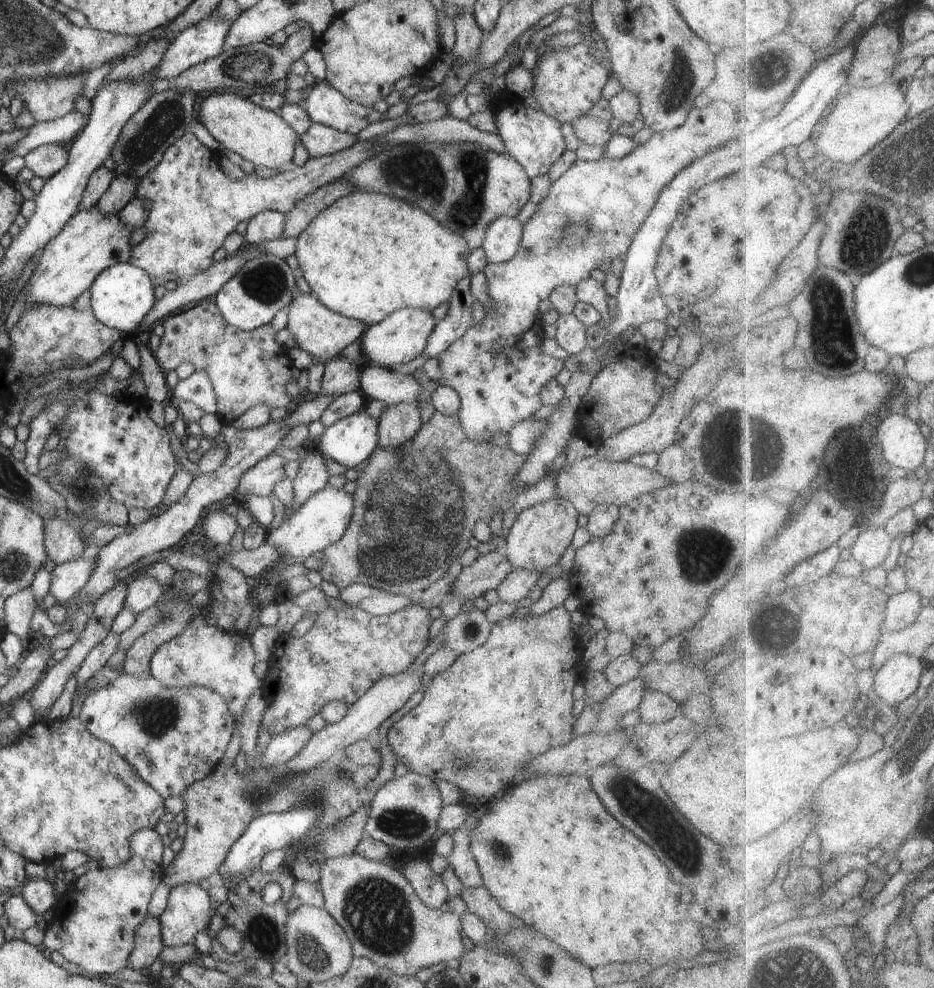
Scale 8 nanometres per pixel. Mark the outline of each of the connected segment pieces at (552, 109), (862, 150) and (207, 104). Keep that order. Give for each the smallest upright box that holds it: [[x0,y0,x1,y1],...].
[[531,42,610,124],[818,83,911,162],[196,93,299,169]]

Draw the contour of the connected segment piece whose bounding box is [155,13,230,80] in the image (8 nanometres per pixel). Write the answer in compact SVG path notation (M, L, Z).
M216 13L182 31L168 45L167 51L155 66L155 78L176 78L192 65L218 56L223 50L224 39L230 25L214 20Z

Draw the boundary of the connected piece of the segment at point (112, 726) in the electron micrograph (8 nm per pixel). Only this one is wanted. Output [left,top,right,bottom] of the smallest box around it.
[78,673,238,798]

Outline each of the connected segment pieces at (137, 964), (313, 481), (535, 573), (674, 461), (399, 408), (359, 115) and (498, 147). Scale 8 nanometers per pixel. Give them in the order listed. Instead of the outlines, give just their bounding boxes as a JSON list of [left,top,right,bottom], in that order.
[[127,915,164,970],[284,449,331,521],[496,569,542,602],[654,443,692,484],[377,403,423,449],[306,80,383,135],[129,116,507,287]]

